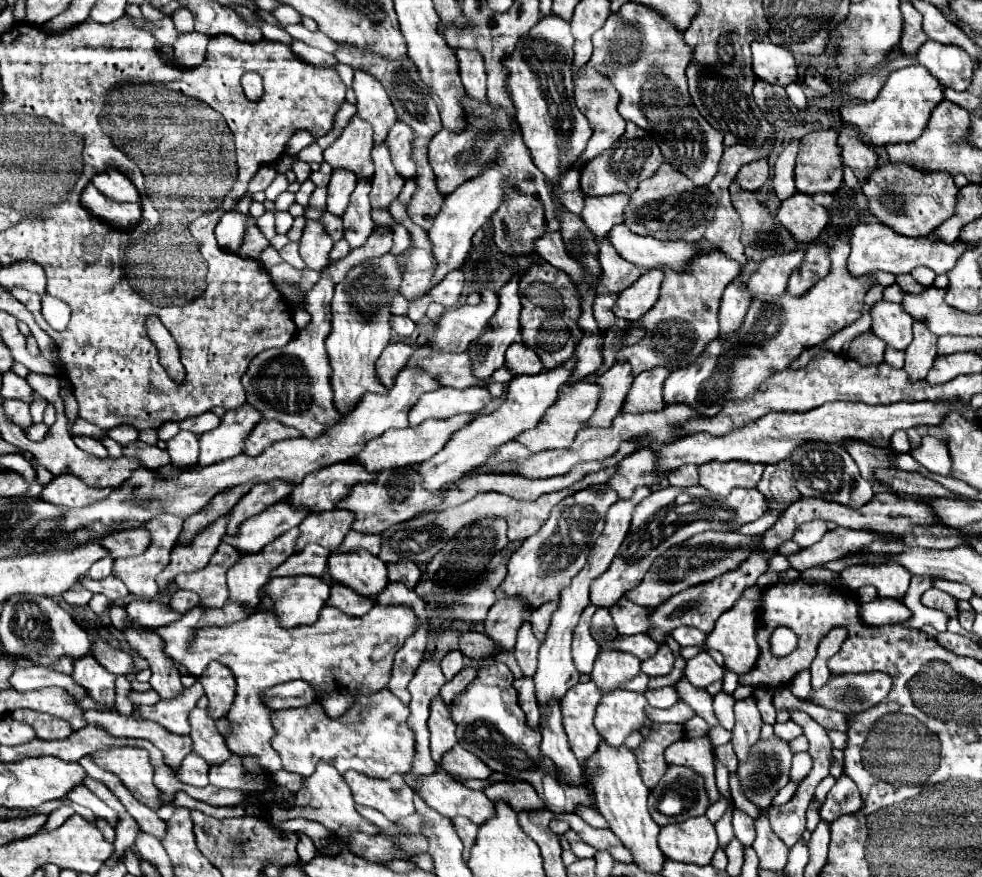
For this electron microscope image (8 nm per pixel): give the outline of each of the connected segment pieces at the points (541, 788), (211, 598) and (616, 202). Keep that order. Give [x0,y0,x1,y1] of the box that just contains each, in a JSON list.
[[451,663,593,813],[175,543,239,607],[581,193,629,237]]

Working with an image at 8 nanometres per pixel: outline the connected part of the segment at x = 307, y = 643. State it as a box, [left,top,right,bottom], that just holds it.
[155,603,419,775]

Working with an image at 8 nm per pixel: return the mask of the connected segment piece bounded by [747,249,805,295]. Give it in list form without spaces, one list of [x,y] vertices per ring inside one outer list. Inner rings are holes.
[[[793,251],[785,255],[773,255],[759,263],[757,271],[749,277],[747,285],[753,295],[783,295],[787,289],[789,275],[801,265],[803,251]]]

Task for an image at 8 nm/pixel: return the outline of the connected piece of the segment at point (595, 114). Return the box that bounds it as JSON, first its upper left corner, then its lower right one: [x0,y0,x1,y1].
[573,67,625,161]

